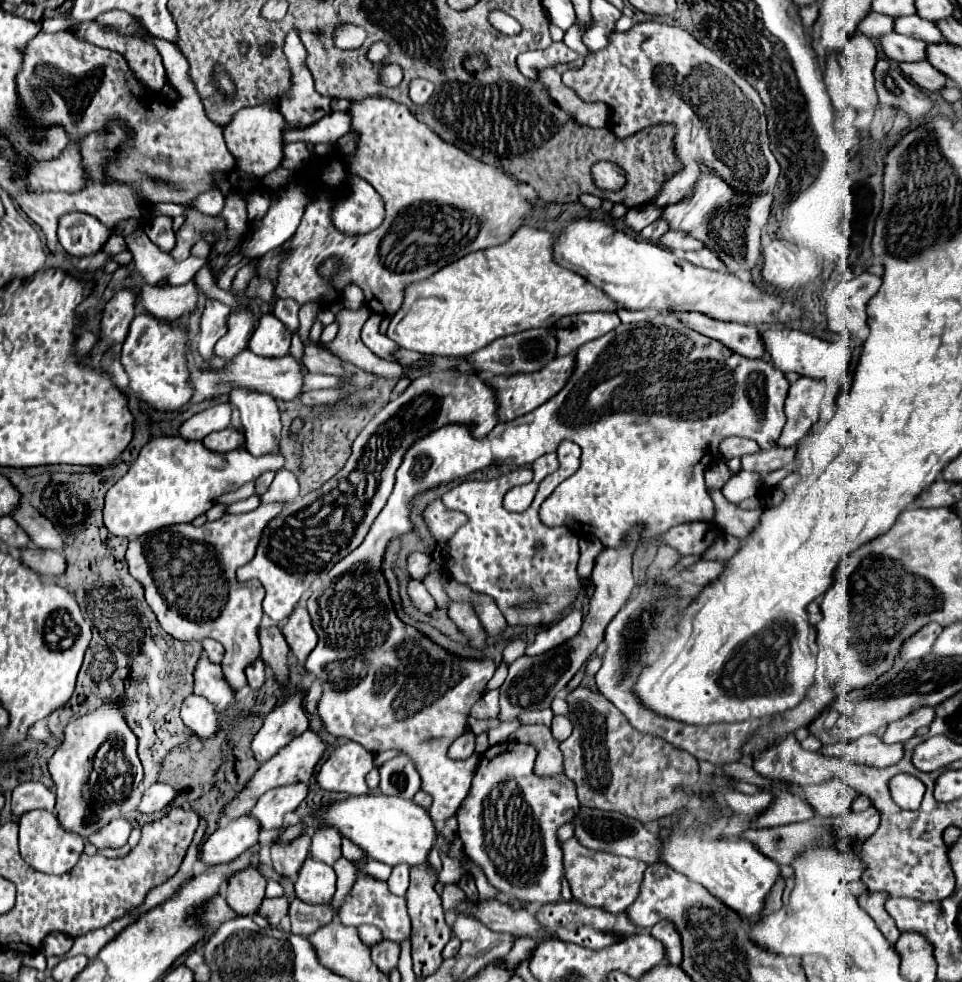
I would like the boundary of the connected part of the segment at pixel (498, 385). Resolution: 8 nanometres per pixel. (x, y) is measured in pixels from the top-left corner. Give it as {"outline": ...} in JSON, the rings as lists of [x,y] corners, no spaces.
{"outline":[[[574,353],[564,355],[564,357],[556,357],[552,363],[548,363],[542,371],[536,373],[526,373],[526,375],[510,375],[510,377],[488,377],[488,383],[496,389],[496,397],[500,403],[500,421],[512,421],[516,417],[522,417],[526,413],[530,413],[532,409],[540,407],[542,403],[546,403],[548,399],[552,399],[558,391],[564,389],[564,385],[568,383],[568,379],[572,377],[574,371]]]}

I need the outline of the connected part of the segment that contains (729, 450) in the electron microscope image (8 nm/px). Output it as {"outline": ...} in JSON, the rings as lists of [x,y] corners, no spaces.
{"outline":[[[728,437],[720,441],[718,451],[728,461],[732,457],[744,457],[748,453],[756,453],[760,451],[760,447],[752,439],[746,439],[746,437]]]}

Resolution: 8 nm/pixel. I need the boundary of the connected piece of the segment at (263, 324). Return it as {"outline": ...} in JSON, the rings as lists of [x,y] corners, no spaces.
{"outline":[[[264,313],[258,319],[258,327],[250,339],[250,351],[262,357],[282,357],[290,351],[292,333],[272,313]]]}

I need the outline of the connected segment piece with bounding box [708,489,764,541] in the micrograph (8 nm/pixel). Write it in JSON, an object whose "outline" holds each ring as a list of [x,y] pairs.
{"outline":[[[708,489],[712,501],[716,503],[716,519],[714,523],[724,529],[728,535],[734,535],[738,537],[740,541],[746,541],[750,537],[750,533],[758,527],[760,523],[760,517],[764,513],[764,507],[756,509],[756,511],[744,511],[744,509],[738,509],[736,505],[732,505],[724,495],[722,491],[718,489]]]}

